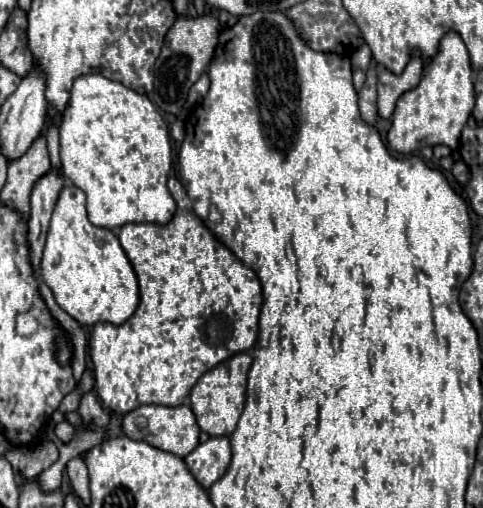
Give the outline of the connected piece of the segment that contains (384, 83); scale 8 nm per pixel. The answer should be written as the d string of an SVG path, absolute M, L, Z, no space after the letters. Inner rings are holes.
M417 50L411 52L411 58L413 60L409 60L409 64L405 66L405 70L401 74L381 70L379 84L377 84L377 92L379 92L377 108L379 108L381 118L391 118L399 96L419 84L419 78L423 72L423 58Z

